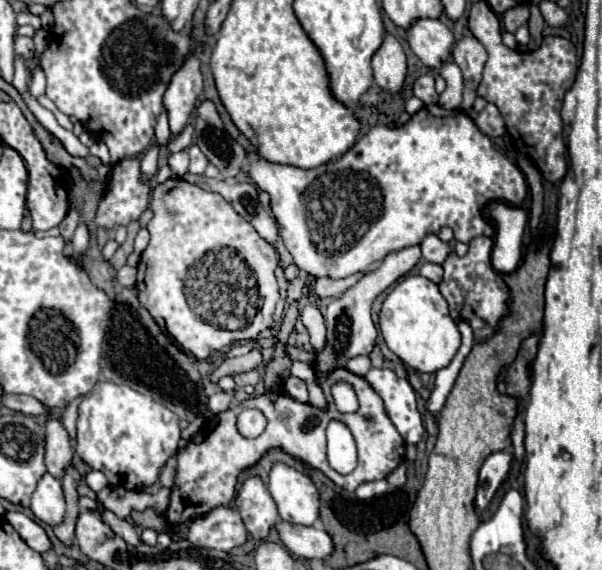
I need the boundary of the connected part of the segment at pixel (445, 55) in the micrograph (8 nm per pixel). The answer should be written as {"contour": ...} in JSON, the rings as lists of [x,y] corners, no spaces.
{"contour":[[[419,19],[407,31],[407,43],[425,67],[439,69],[445,61],[449,61],[455,37],[443,21]]]}

